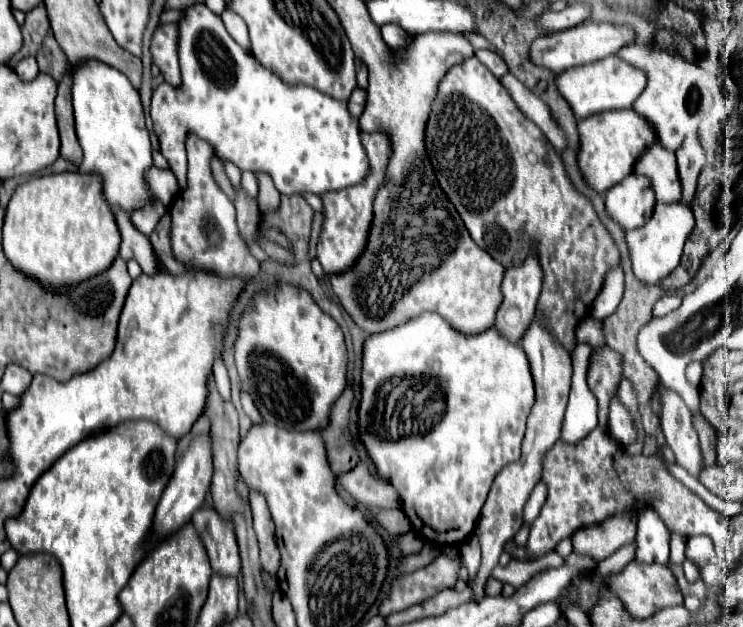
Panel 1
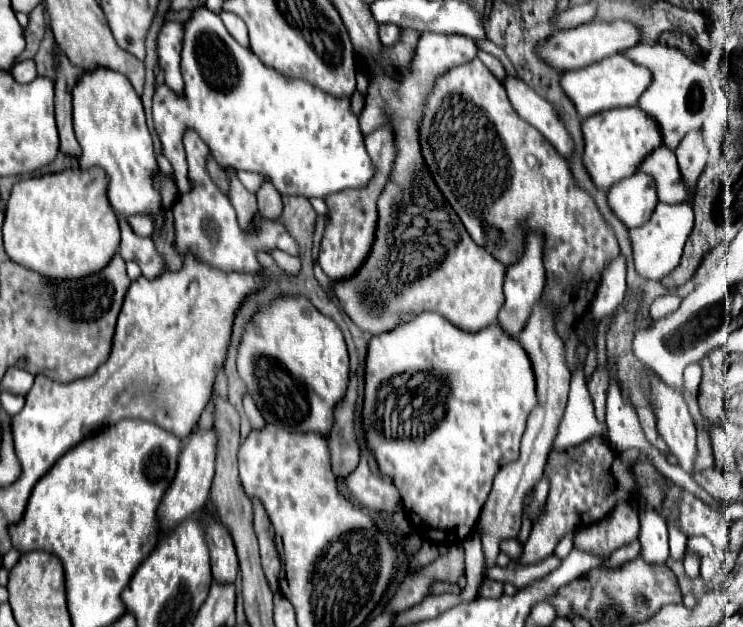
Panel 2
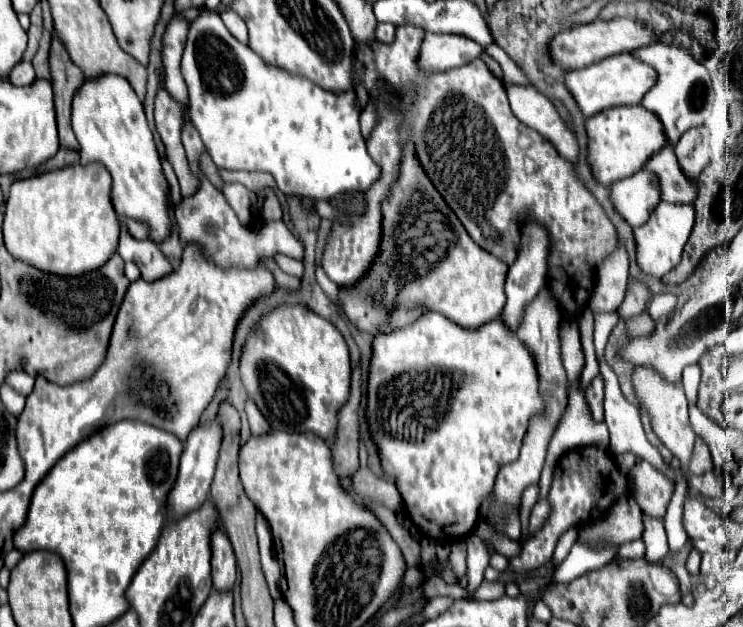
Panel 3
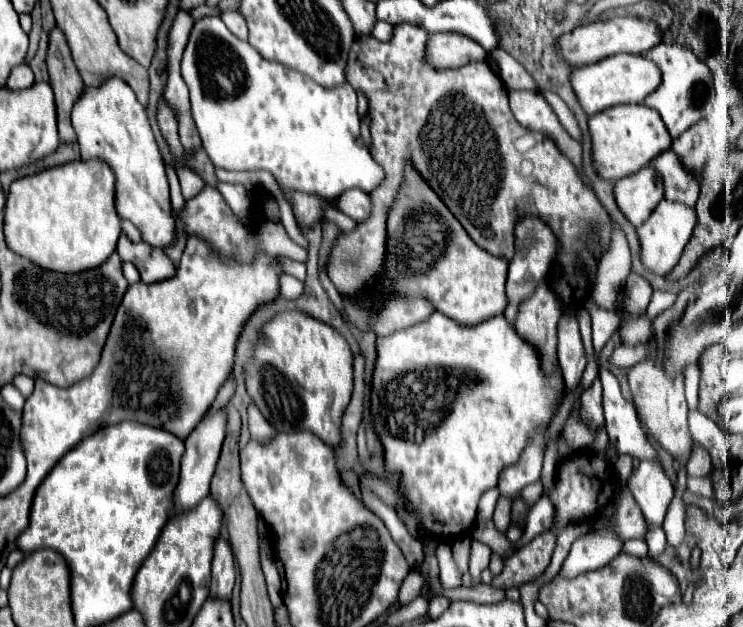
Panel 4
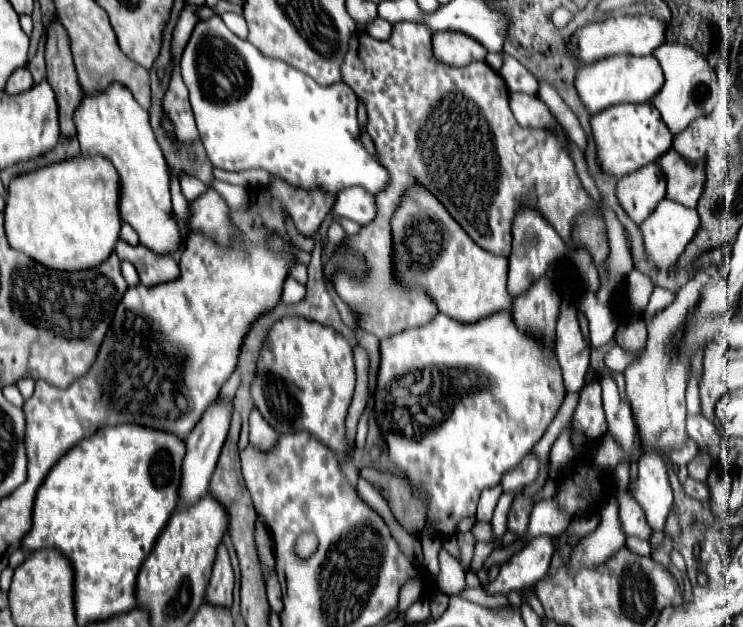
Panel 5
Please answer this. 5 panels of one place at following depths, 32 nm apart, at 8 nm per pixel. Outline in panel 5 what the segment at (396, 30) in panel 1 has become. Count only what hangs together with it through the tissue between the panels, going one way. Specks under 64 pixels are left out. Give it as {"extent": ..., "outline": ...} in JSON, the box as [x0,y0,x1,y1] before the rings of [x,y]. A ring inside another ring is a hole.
{"extent":[366,18,393,40],"outline":[[[374,18],[372,22],[366,24],[366,34],[374,36],[376,40],[388,40],[388,36],[392,33],[393,26],[388,24],[386,20],[382,18]]]}

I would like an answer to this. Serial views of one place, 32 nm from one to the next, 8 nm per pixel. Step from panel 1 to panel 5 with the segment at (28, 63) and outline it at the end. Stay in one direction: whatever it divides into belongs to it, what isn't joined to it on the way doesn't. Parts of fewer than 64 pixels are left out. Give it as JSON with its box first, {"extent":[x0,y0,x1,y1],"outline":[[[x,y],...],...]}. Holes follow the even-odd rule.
{"extent":[6,68,32,96],"outline":[[[20,68],[20,70],[16,70],[10,78],[8,78],[8,84],[6,84],[6,94],[10,94],[10,96],[16,96],[16,94],[22,94],[22,92],[26,92],[28,88],[32,88],[32,76],[30,76],[30,72],[28,72],[28,68]]]}

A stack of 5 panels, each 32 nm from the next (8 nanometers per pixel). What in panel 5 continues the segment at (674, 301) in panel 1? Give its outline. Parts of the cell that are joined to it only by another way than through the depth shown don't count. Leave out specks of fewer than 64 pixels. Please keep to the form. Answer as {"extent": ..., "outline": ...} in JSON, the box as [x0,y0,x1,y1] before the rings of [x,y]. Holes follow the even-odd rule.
{"extent":[646,286,674,316],"outline":[[[656,286],[654,292],[652,292],[652,296],[650,296],[650,302],[648,302],[648,306],[646,306],[646,314],[648,314],[648,316],[654,316],[656,312],[660,312],[660,310],[664,310],[668,304],[672,304],[672,300],[674,300],[674,292]]]}

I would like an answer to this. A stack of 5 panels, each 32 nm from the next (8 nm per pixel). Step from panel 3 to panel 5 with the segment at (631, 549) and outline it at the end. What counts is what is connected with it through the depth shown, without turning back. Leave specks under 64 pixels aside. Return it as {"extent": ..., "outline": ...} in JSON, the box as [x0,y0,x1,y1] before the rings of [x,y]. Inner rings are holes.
{"extent":[626,536,650,556],"outline":[[[628,536],[626,544],[628,544],[628,548],[632,548],[632,552],[636,552],[640,556],[650,556],[650,542],[648,540],[640,540],[636,536]]]}

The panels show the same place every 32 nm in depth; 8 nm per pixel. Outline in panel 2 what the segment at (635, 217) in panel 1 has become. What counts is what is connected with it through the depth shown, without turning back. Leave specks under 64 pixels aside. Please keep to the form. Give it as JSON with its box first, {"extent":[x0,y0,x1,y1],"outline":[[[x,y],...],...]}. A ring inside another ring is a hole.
{"extent":[608,172,658,228],"outline":[[[636,172],[610,188],[608,202],[614,214],[628,228],[638,228],[648,222],[658,204],[656,184],[650,174]]]}

